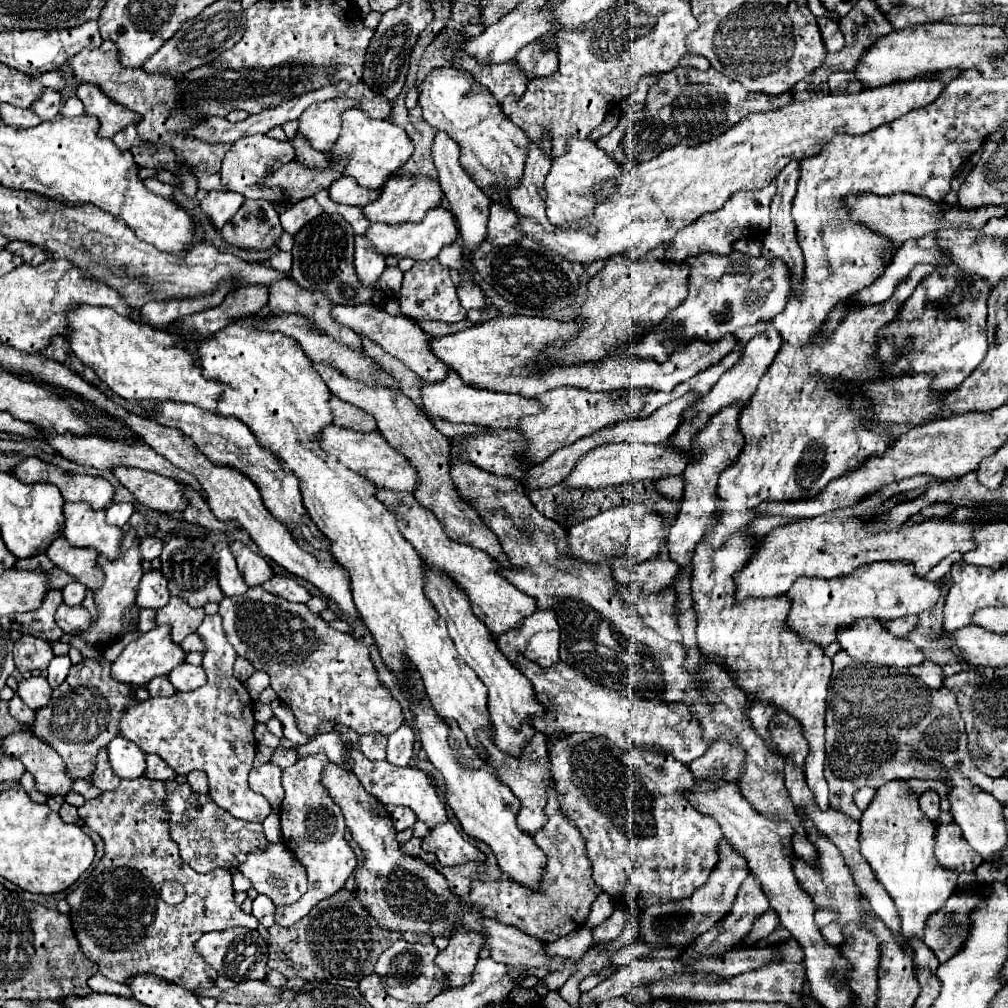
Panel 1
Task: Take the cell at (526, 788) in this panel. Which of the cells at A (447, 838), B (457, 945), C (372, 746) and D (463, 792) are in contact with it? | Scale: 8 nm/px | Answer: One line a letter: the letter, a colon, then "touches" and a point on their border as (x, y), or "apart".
A: apart
B: apart
C: apart
D: touches (516, 799)

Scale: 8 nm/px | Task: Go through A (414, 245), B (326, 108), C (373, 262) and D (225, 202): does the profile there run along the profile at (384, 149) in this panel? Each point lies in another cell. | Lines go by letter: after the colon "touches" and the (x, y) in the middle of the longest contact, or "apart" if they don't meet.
A: apart
B: touches (340, 126)
C: apart
D: apart

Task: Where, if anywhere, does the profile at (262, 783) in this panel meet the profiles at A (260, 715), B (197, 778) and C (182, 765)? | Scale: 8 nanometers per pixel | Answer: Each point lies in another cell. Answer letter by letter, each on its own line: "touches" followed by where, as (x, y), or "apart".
A: apart
B: apart
C: touches (258, 792)

